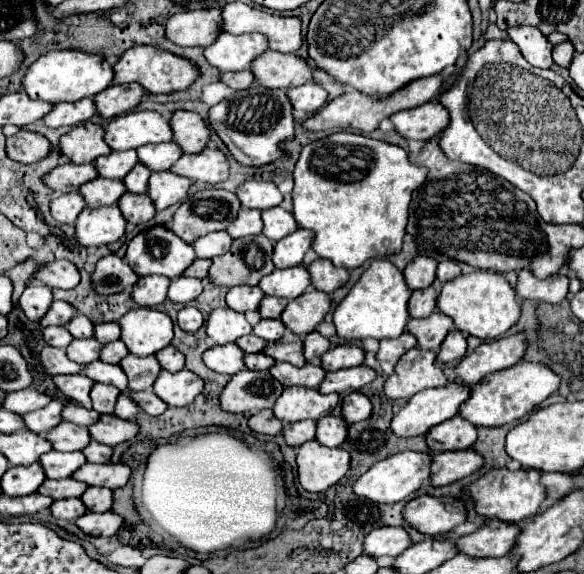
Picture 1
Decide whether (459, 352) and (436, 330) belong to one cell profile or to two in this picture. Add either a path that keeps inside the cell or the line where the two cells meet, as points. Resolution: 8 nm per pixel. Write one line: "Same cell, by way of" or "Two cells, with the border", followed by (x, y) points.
Two cells, with the border (437, 353), (439, 352), (440, 346), (442, 345), (444, 338), (446, 338), (447, 333), (450, 330), (455, 329)

